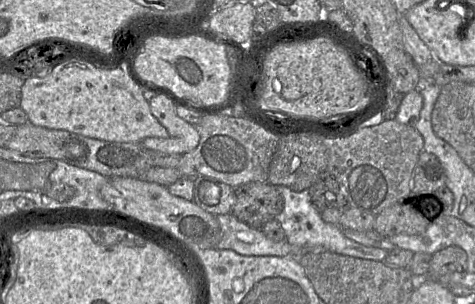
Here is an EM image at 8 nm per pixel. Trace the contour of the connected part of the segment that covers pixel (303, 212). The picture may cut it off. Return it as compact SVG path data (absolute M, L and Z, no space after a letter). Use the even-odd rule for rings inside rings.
M276 185L277 191L284 199L284 208L276 217L285 233L286 241L290 244L309 251L330 251L356 258L384 261L389 251L378 247L368 247L345 236L342 228L323 220L320 211L312 204L310 190L295 191L283 185Z

